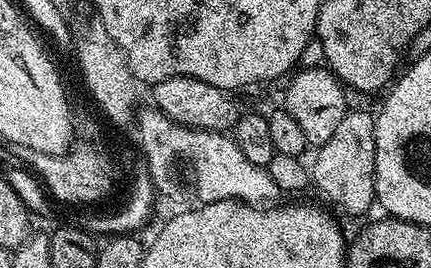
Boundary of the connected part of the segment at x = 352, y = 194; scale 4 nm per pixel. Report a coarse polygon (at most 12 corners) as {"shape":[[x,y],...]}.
{"shape":[[347,109],[312,186],[346,214],[374,197],[373,113]]}

